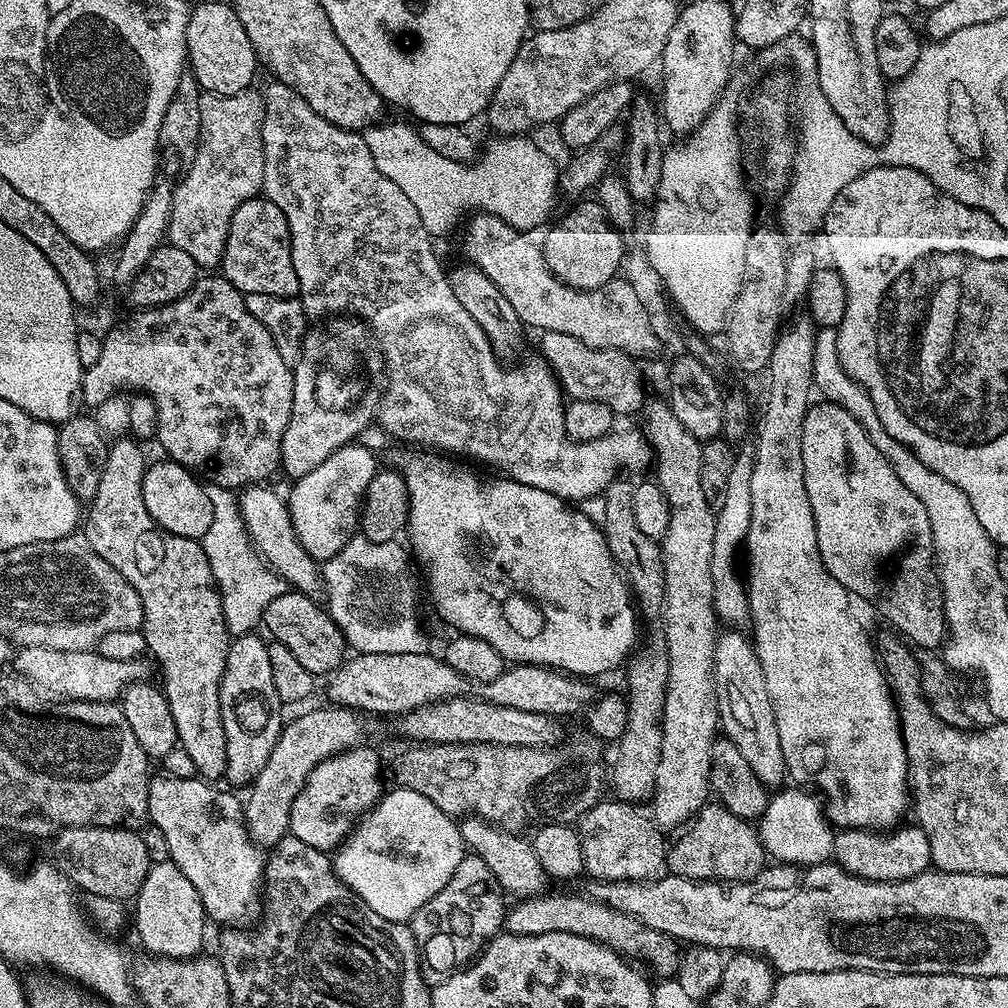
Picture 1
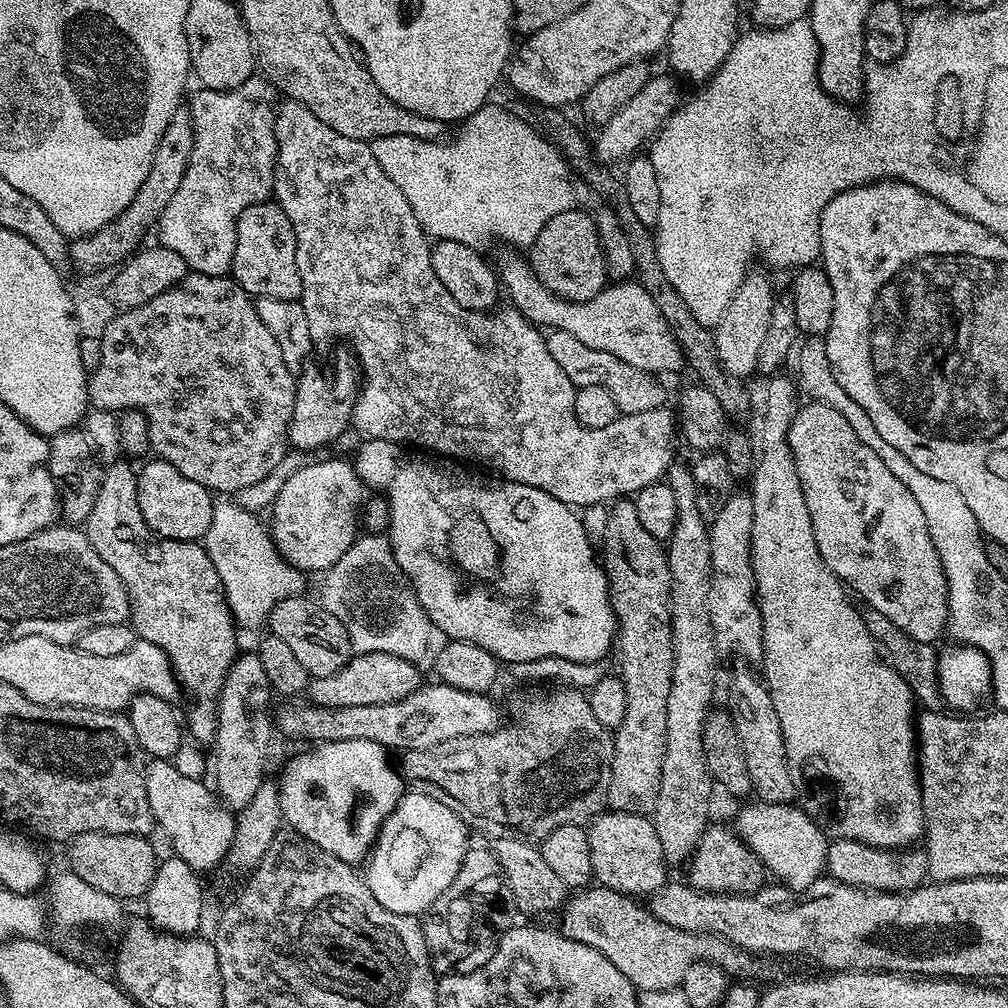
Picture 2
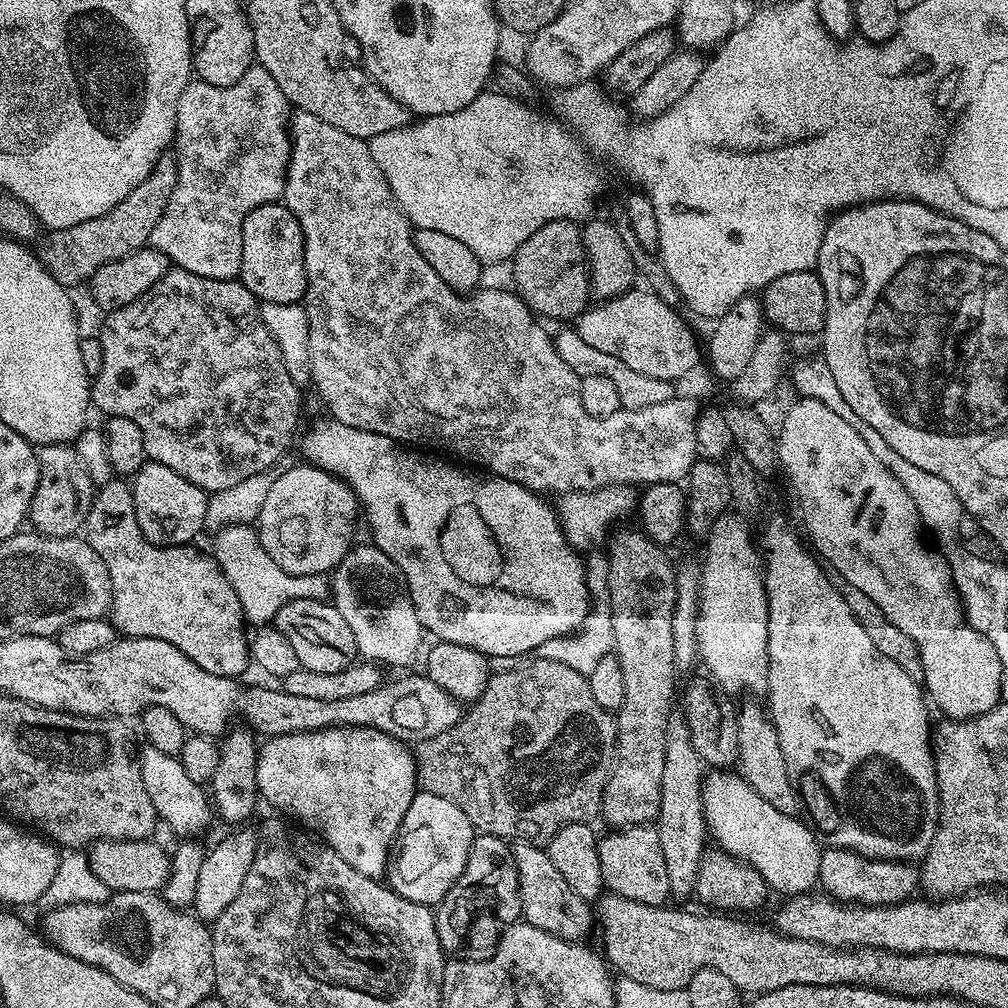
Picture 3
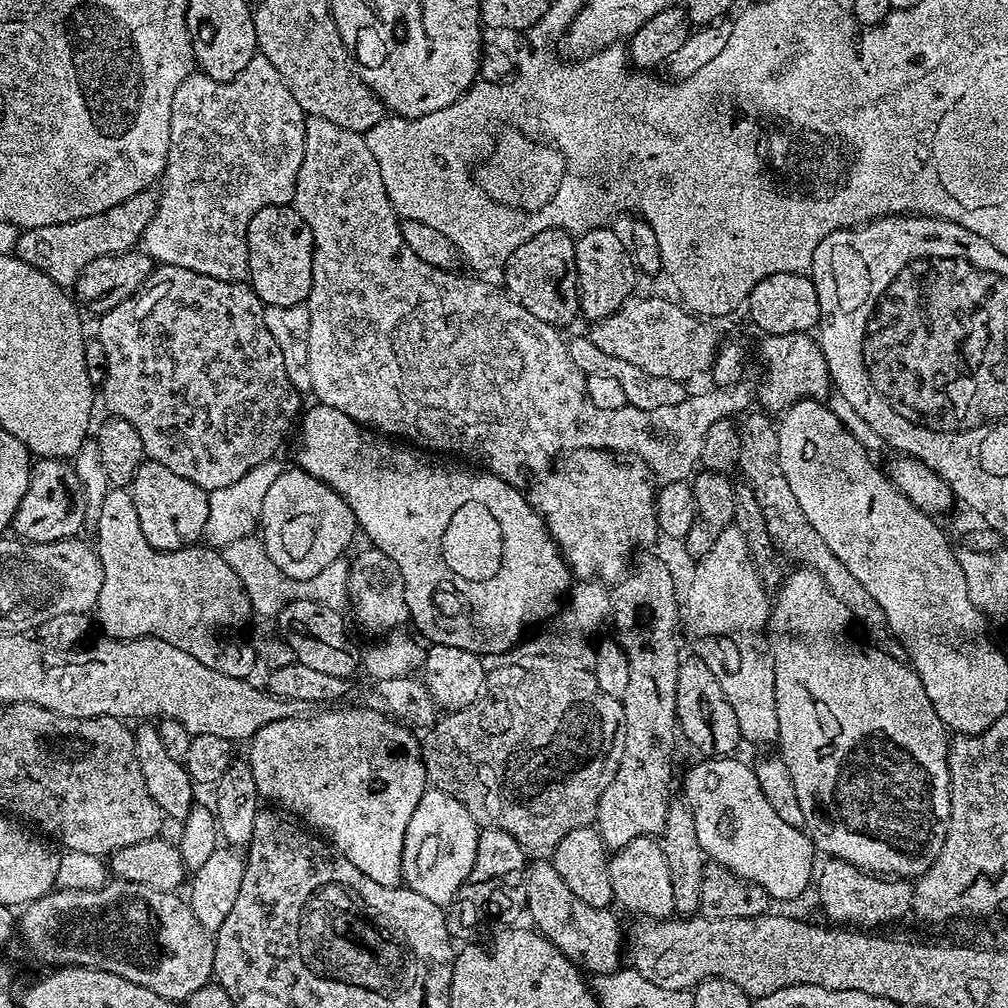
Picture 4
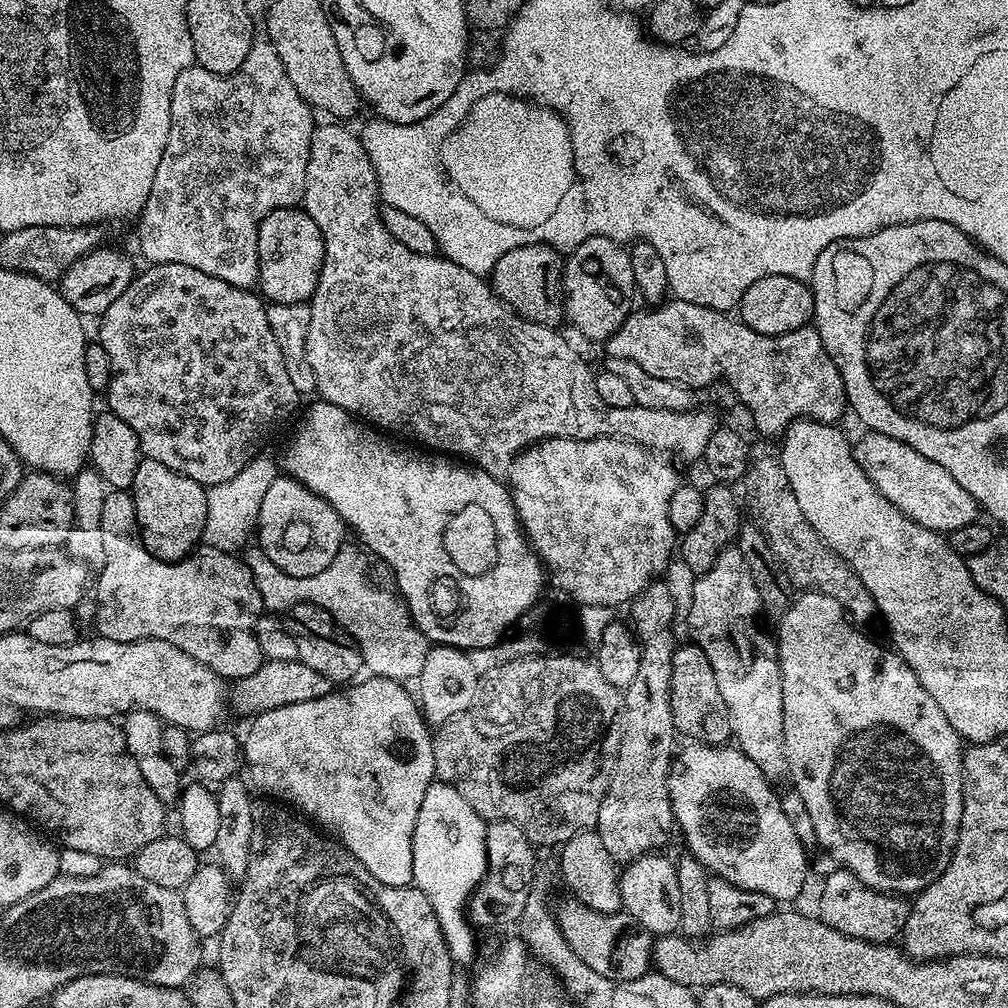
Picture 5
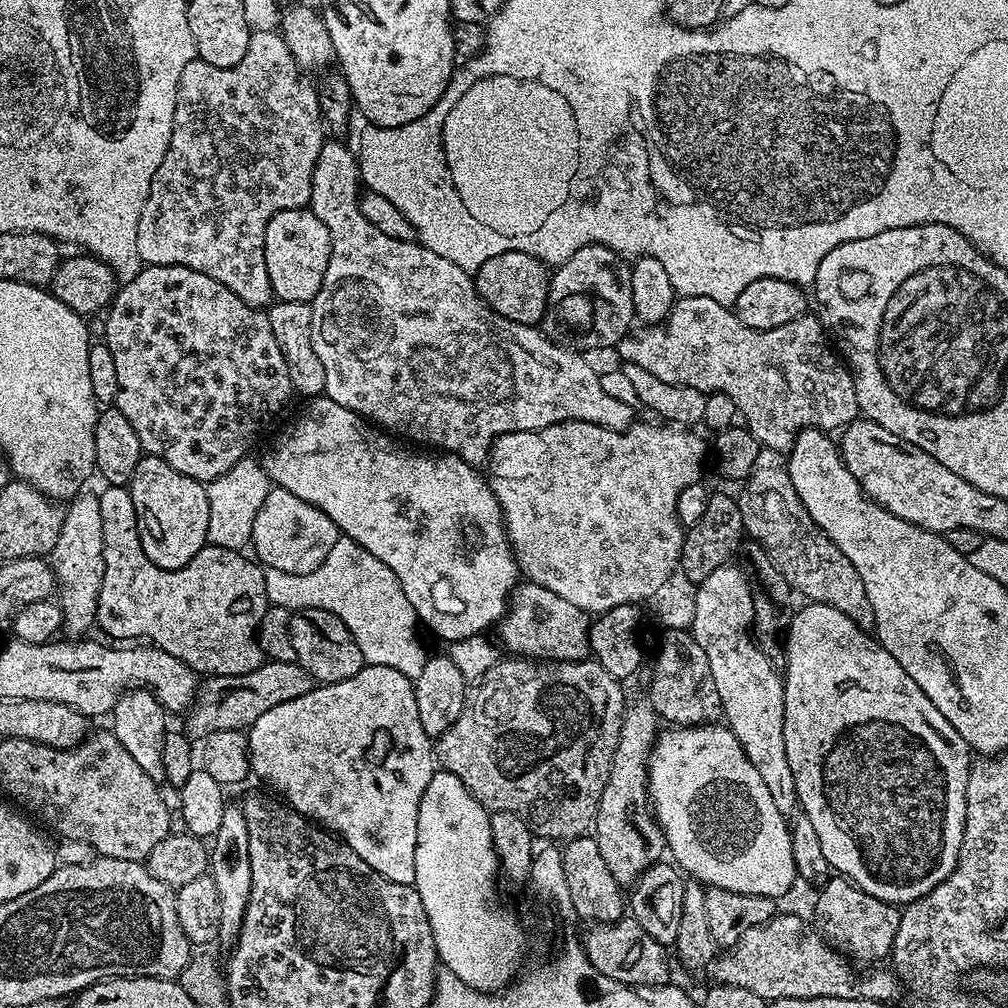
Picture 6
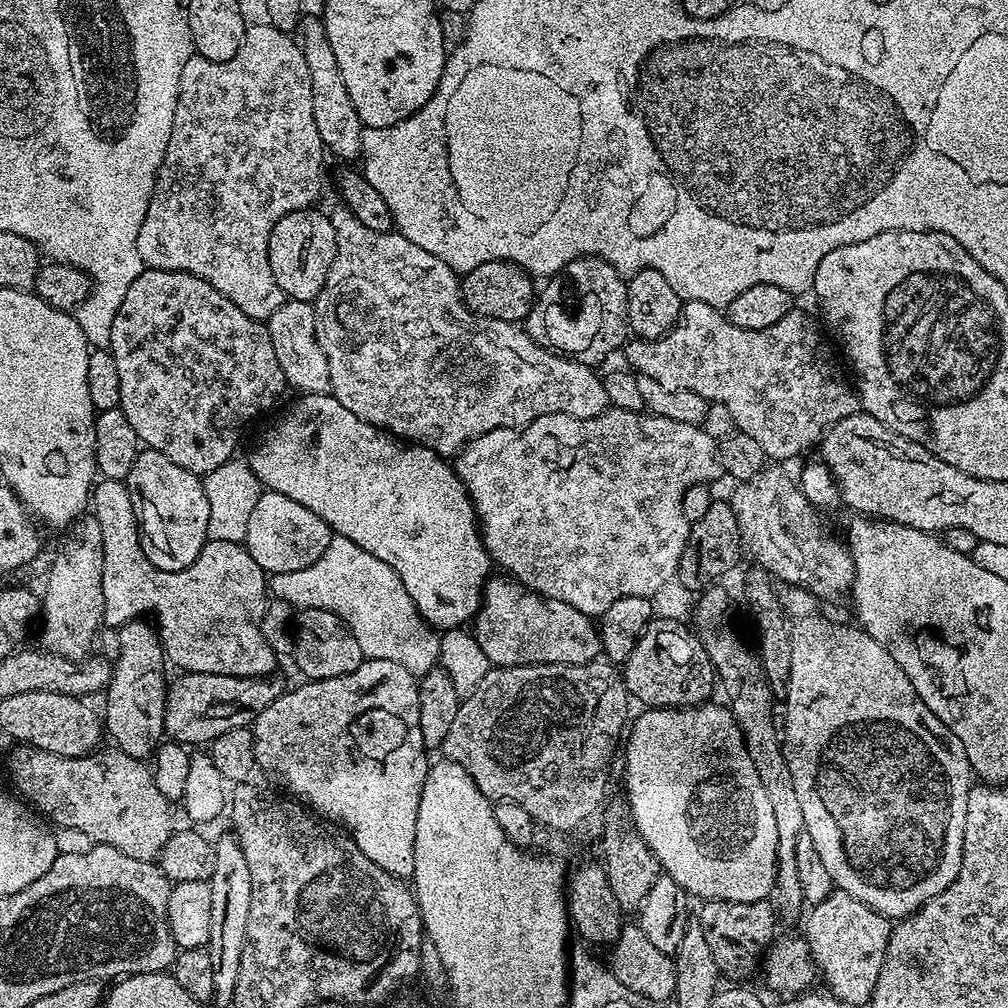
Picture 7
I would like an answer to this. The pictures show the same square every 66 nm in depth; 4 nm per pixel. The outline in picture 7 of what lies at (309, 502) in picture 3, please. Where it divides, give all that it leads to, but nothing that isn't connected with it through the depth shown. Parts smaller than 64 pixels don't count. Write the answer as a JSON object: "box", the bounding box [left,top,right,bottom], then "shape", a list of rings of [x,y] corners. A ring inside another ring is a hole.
{"box":[242,490,333,574],"shape":[[[264,490],[250,514],[246,538],[242,543],[248,549],[250,558],[254,558],[254,562],[258,562],[266,574],[286,574],[314,566],[314,562],[322,558],[333,535],[326,522],[322,522],[314,510],[306,510],[302,502],[294,502],[291,498],[286,498],[286,494]]]}

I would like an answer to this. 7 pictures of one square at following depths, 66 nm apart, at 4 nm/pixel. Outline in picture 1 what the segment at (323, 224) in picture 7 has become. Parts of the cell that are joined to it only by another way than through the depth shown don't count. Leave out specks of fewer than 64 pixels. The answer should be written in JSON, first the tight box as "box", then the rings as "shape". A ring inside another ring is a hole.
{"box":[218,195,299,297],"shape":[[[263,195],[242,202],[242,206],[234,210],[234,218],[230,218],[224,256],[218,268],[224,279],[242,293],[299,297],[298,274],[294,274],[286,214],[282,214],[282,210]]]}

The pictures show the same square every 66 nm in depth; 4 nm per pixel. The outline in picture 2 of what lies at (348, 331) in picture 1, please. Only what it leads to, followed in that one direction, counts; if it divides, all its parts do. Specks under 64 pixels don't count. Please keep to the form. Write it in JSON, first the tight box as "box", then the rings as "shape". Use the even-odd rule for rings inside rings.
{"box":[288,355,356,454],"shape":[[[351,355],[340,356],[332,368],[332,389],[324,385],[324,376],[313,366],[305,367],[299,373],[294,398],[294,414],[290,418],[288,438],[293,449],[309,454],[315,448],[324,448],[332,444],[344,431],[349,431],[352,419],[352,405],[356,396],[354,374],[356,368]]]}

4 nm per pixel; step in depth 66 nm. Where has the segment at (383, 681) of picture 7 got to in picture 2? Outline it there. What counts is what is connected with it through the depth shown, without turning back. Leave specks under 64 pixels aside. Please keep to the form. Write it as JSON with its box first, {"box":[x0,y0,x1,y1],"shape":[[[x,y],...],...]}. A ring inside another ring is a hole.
{"box":[278,740,406,866],"shape":[[[325,740],[309,752],[300,752],[284,768],[278,779],[280,789],[280,814],[293,833],[305,836],[314,846],[334,854],[342,862],[356,866],[372,851],[380,827],[398,806],[406,785],[395,763],[388,761],[389,749],[369,740]]]}

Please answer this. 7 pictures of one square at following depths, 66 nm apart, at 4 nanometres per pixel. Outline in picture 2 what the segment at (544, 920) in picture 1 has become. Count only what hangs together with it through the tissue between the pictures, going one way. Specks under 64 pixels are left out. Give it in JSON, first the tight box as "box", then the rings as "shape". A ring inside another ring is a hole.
{"box":[558,886,757,994],"shape":[[[589,886],[577,891],[560,909],[558,931],[574,942],[594,946],[594,950],[598,950],[598,954],[606,954],[606,958],[610,958],[610,962],[614,962],[614,966],[618,966],[618,970],[622,970],[622,974],[626,974],[626,978],[630,978],[630,982],[640,994],[671,992],[679,989],[686,978],[688,967],[697,964],[699,960],[717,964],[732,978],[751,977],[748,975],[755,970],[757,960],[753,953],[745,952],[744,949],[729,944],[727,940],[721,940],[719,936],[711,936],[709,932],[687,932],[678,930],[674,926],[666,926],[666,922],[662,922],[652,913],[651,907],[644,905],[643,908],[640,904],[643,903],[639,899],[623,896],[622,893],[609,888]]]}

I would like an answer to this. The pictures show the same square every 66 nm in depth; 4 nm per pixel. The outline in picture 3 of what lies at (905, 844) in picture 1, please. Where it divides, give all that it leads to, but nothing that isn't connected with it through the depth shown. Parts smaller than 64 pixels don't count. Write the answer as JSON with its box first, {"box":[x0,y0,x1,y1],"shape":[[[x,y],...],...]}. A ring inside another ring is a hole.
{"box":[818,847,922,905],"shape":[[[825,847],[820,853],[818,884],[832,899],[841,902],[870,905],[904,904],[917,895],[922,884],[922,872],[912,862],[871,860],[854,850]]]}

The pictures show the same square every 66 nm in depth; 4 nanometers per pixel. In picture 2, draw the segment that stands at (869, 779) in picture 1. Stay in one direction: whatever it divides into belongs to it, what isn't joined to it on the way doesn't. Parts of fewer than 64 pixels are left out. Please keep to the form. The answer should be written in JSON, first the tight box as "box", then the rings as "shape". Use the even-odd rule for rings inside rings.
{"box":[750,374,926,848],"shape":[[[776,374],[771,377],[772,380],[768,384],[768,389],[764,392],[764,425],[760,428],[760,440],[764,443],[764,453],[759,453],[758,459],[754,464],[754,471],[750,477],[750,495],[752,501],[754,502],[754,526],[752,527],[752,569],[754,570],[754,578],[756,579],[756,599],[760,605],[760,617],[762,618],[762,638],[764,639],[764,658],[762,661],[762,667],[764,667],[764,674],[762,673],[762,680],[764,684],[767,685],[770,698],[773,699],[774,710],[777,711],[778,720],[781,722],[782,738],[785,740],[786,748],[786,758],[788,759],[790,774],[793,776],[797,785],[802,789],[804,796],[804,801],[802,801],[803,807],[806,809],[809,816],[812,817],[819,828],[824,831],[825,836],[831,838],[832,840],[857,840],[863,844],[869,844],[875,848],[907,848],[909,846],[915,845],[916,840],[925,835],[926,832],[926,821],[924,819],[924,799],[920,793],[920,774],[918,771],[918,733],[914,723],[914,712],[912,716],[912,708],[914,709],[914,701],[912,698],[912,691],[908,685],[908,681],[892,667],[891,663],[882,655],[881,649],[878,647],[875,640],[866,630],[864,625],[864,618],[861,609],[855,608],[854,605],[848,601],[849,593],[846,591],[845,585],[841,584],[840,579],[833,574],[828,567],[826,562],[822,558],[822,554],[818,550],[818,542],[814,542],[814,534],[812,533],[812,523],[810,522],[810,510],[806,510],[806,498],[802,494],[802,482],[798,482],[798,474],[796,473],[796,467],[792,461],[792,451],[788,445],[788,431],[790,426],[794,422],[798,411],[798,403],[796,404],[796,396],[798,397],[798,385],[791,375],[784,376],[785,374]]]}

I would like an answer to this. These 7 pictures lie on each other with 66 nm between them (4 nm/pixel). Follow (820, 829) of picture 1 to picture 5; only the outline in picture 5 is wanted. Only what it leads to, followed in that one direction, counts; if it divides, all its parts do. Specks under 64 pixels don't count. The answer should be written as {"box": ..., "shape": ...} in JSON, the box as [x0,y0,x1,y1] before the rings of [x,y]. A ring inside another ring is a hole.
{"box":[668,742,809,902],"shape":[[[692,742],[687,745],[689,748],[681,747],[678,755],[673,759],[668,774],[668,797],[672,800],[672,818],[678,832],[684,835],[684,844],[687,851],[708,869],[713,877],[730,882],[734,886],[738,886],[742,890],[758,890],[762,894],[770,894],[770,898],[774,898],[778,902],[784,900],[792,900],[804,888],[804,883],[808,880],[808,856],[809,853],[804,848],[802,842],[798,840],[794,829],[790,826],[790,821],[783,814],[780,805],[781,797],[772,793],[773,785],[764,777],[762,770],[758,770],[758,766],[754,766],[754,762],[750,762],[750,758],[746,758],[746,754],[741,752],[735,746],[717,746],[714,744],[702,744]]]}

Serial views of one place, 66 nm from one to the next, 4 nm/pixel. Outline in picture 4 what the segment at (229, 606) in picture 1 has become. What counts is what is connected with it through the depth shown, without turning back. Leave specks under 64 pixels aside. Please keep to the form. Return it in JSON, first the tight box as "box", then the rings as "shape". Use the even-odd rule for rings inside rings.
{"box":[222,535,349,618],"shape":[[[255,535],[238,538],[238,542],[230,542],[230,546],[222,549],[222,554],[226,558],[230,570],[234,570],[234,574],[238,574],[238,582],[242,582],[244,592],[257,617],[274,618],[286,605],[295,600],[318,602],[322,606],[330,606],[337,610],[343,609],[343,604],[345,606],[349,603],[349,561],[347,559],[341,558],[330,562],[330,566],[326,566],[326,570],[322,570],[322,574],[314,574],[314,578],[295,580],[282,574],[278,570],[278,566],[274,566],[274,562],[270,562],[264,549],[263,539],[257,538]]]}

